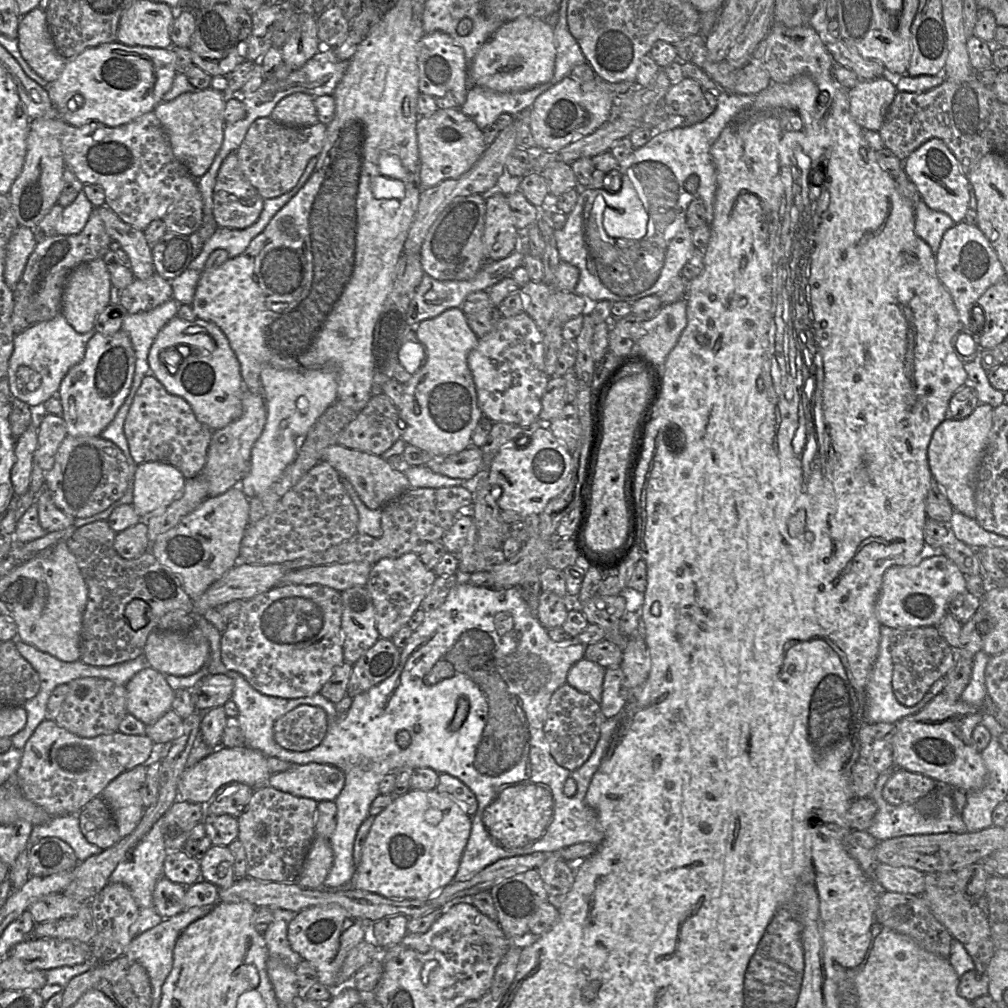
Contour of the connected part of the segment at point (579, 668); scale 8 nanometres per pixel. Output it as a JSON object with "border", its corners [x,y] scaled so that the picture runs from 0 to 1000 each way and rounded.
{"border":[[[577,653],[564,664],[562,679],[595,697],[600,666],[601,663],[596,660]]]}

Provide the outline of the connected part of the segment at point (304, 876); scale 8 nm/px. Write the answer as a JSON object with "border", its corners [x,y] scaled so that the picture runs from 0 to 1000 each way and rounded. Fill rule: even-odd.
{"border":[[[313,829],[300,858],[295,877],[301,882],[320,882],[330,854],[331,846],[327,831]]]}

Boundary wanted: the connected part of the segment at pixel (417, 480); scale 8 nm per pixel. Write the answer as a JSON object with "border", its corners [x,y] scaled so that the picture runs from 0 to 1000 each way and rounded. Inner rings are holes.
{"border":[[[407,462],[402,467],[409,485],[413,484],[439,484],[446,482],[458,482],[469,491],[473,484],[473,473],[467,475],[450,475],[438,470],[430,468],[424,462]]]}

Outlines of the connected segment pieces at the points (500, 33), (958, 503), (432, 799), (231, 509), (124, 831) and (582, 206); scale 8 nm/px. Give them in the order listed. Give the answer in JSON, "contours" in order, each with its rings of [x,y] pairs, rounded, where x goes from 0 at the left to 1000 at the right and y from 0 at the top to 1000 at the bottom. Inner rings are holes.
{"contours":[[[[531,16],[499,22],[472,54],[468,76],[471,84],[494,91],[530,87],[547,79],[551,68],[550,28]]],[[[971,400],[956,416],[938,415],[926,429],[921,443],[921,457],[927,477],[936,485],[946,506],[961,514],[968,513],[968,479],[980,433],[985,422],[986,405]]],[[[408,783],[399,790],[391,790],[389,797],[372,810],[346,880],[387,892],[417,892],[432,888],[450,873],[467,819],[467,811],[456,799],[433,783]]],[[[238,484],[206,493],[176,522],[158,531],[148,547],[179,574],[184,587],[193,595],[237,559],[239,537],[247,521],[247,503],[248,495]]],[[[137,759],[110,775],[101,786],[101,792],[108,800],[118,828],[124,831],[139,816],[143,800],[141,782],[145,775],[145,759]]],[[[715,90],[711,97],[709,111],[699,120],[649,132],[639,145],[629,148],[621,158],[614,161],[612,170],[615,172],[613,176],[616,186],[613,189],[576,187],[571,203],[563,213],[560,225],[550,229],[556,258],[574,267],[574,278],[569,289],[581,296],[585,302],[596,298],[628,302],[638,295],[655,293],[663,287],[668,278],[676,272],[689,247],[687,227],[682,223],[683,205],[688,197],[697,198],[700,219],[705,229],[711,177],[704,147],[712,139],[720,124],[748,101],[748,94],[720,90]]]]}

